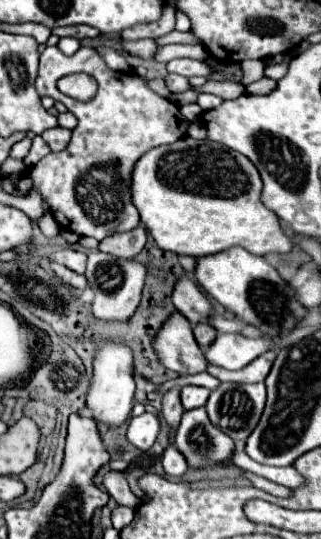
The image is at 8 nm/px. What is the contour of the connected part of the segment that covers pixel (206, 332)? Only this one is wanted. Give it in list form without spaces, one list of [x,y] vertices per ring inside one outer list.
[[[198,323],[194,325],[194,337],[196,337],[196,343],[206,349],[214,339],[216,339],[216,329],[212,325],[206,325],[206,323]]]

